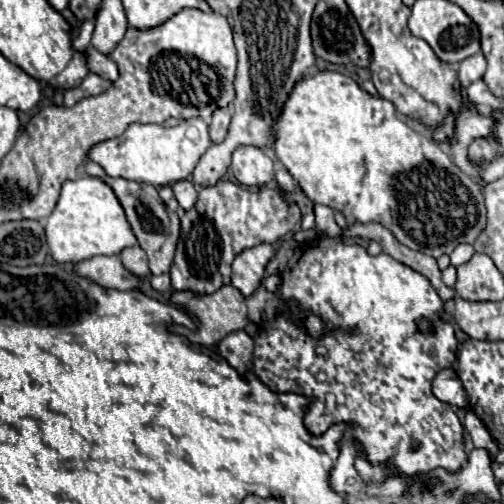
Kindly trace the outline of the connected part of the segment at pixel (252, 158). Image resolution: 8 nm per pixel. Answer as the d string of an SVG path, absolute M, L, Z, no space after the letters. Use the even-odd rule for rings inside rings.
M240 146L232 154L230 170L244 186L264 186L274 178L270 156L256 146Z

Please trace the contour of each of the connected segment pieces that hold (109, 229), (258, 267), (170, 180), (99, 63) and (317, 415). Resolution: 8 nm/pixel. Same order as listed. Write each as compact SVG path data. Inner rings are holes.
M92 176L68 180L62 184L60 200L46 220L46 238L52 258L60 264L76 264L92 256L120 254L124 248L138 244L112 188L104 184L100 178Z
M260 244L238 254L236 260L232 262L232 276L234 276L232 284L242 294L252 294L260 284L262 274L274 254L276 254L274 244Z
M190 118L172 128L156 124L132 124L122 136L96 144L88 158L98 162L112 178L122 176L134 182L148 182L152 186L172 186L192 176L196 162L210 146L212 140L208 136L208 124L202 118Z
M88 46L88 48L86 48L84 56L86 56L86 66L88 66L88 70L90 70L90 72L100 74L102 78L108 78L108 80L112 80L112 82L118 78L116 62L112 62L108 56L100 54L100 52L98 52L98 50L94 50L92 46Z
M320 236L318 240L302 244L300 258L288 266L290 278L282 282L280 294L286 300L300 302L306 310L312 310L322 316L326 326L330 328L330 334L322 340L312 340L304 334L304 330L294 320L274 320L270 324L262 326L262 332L254 338L254 370L256 376L276 392L302 392L308 396L314 396L316 402L310 406L304 424L314 434L322 434L330 424L334 422L348 422L358 424L358 428L350 428L342 442L340 458L330 474L332 488L340 494L386 494L392 498L404 496L404 490L408 488L408 478L420 472L434 470L436 466L444 466L446 470L458 470L466 462L466 450L464 450L464 428L458 420L456 412L444 404L438 402L432 394L432 378L444 368L450 366L456 360L456 336L452 324L440 322L442 306L444 302L436 294L430 280L422 274L416 274L410 266L396 262L388 254L370 256L366 248L358 244L344 244L340 238L328 238ZM420 318L430 318L436 324L436 334L422 334L416 326ZM322 346L328 350L328 358L322 358ZM326 394L336 394L336 410L326 414ZM352 440L360 440L364 444L366 458L376 464L392 462L400 476L392 476L376 490L376 486L364 486L360 482L360 476L354 468L354 444Z

